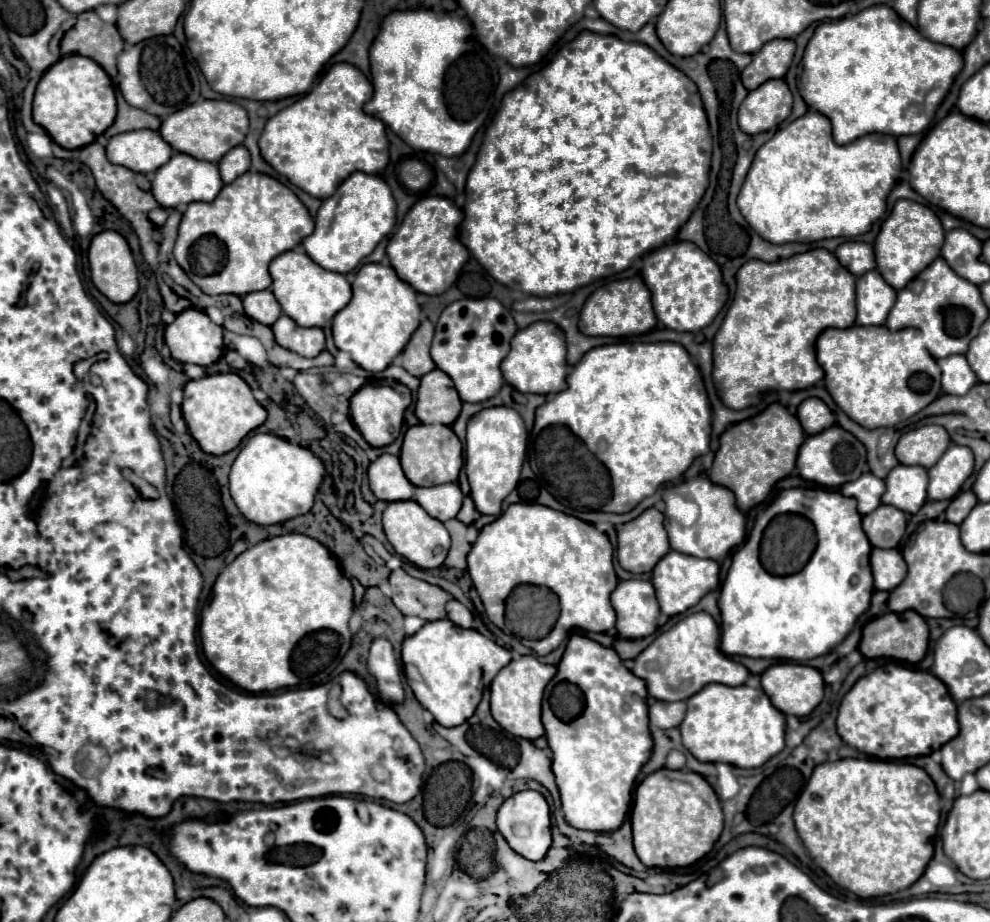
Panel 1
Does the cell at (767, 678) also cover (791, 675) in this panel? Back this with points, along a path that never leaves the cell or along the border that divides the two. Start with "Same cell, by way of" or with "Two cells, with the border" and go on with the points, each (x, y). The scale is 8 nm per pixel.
Same cell, by way of (779, 675)

